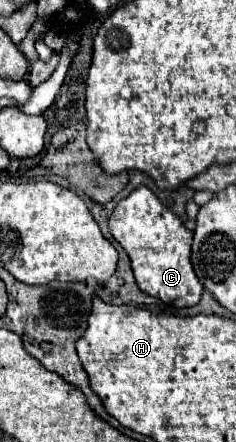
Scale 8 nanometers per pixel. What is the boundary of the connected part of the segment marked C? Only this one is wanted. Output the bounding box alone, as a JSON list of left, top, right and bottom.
[108,187,202,307]

